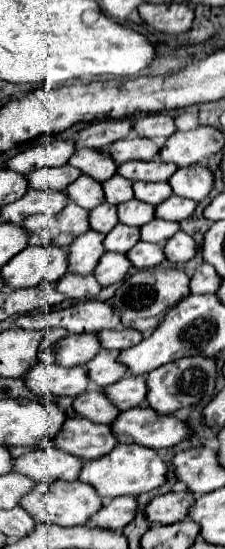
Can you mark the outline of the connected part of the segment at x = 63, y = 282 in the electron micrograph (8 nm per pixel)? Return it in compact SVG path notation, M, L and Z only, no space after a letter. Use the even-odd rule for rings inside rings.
M64 274L64 278L60 278L58 282L52 282L52 284L40 284L40 288L52 288L60 294L64 294L66 298L96 298L98 292L102 290L96 282L94 276L78 276L78 274Z

